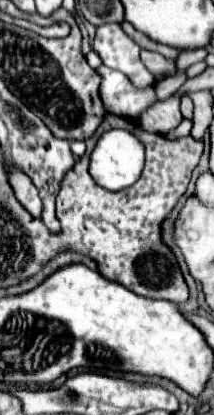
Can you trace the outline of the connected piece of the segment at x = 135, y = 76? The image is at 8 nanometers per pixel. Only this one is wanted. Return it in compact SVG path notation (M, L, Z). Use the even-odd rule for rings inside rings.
M120 22L96 28L92 48L94 52L98 52L98 56L106 66L124 72L136 88L146 88L148 84L152 84L154 78L138 56L140 46L136 46L136 42L132 42L132 38L124 34Z

